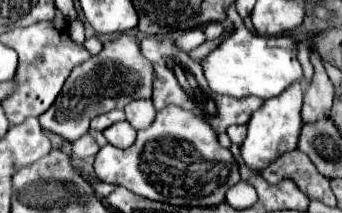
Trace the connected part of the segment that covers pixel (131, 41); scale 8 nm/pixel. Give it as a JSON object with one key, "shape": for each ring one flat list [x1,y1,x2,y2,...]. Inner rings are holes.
{"shape":[[119,35,113,41,107,41,103,45,103,51,85,65,79,65,71,71,69,79,63,85,63,91,39,117,39,123,45,131,55,133,67,141,75,141,89,129,89,121,101,113,107,113,111,109,123,109,127,101,135,97,151,97,151,83,153,83,153,69,147,59,139,53,137,37,133,35]]}

